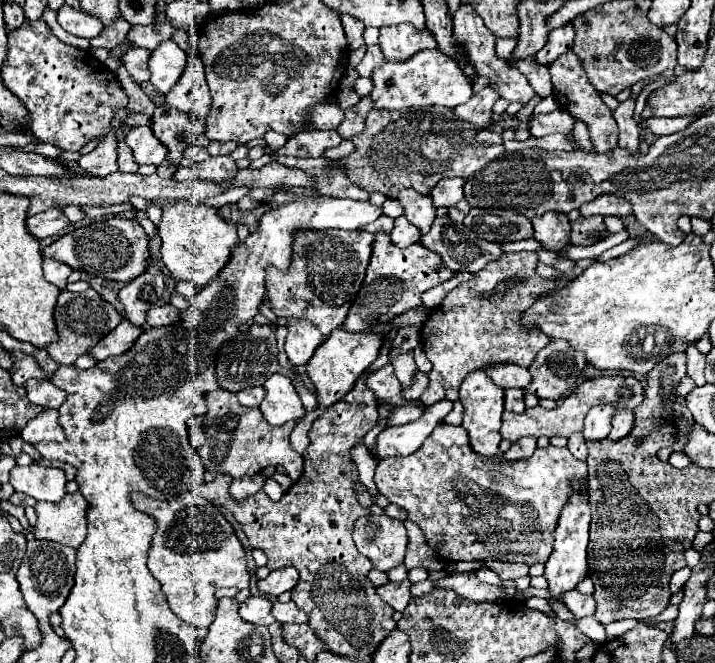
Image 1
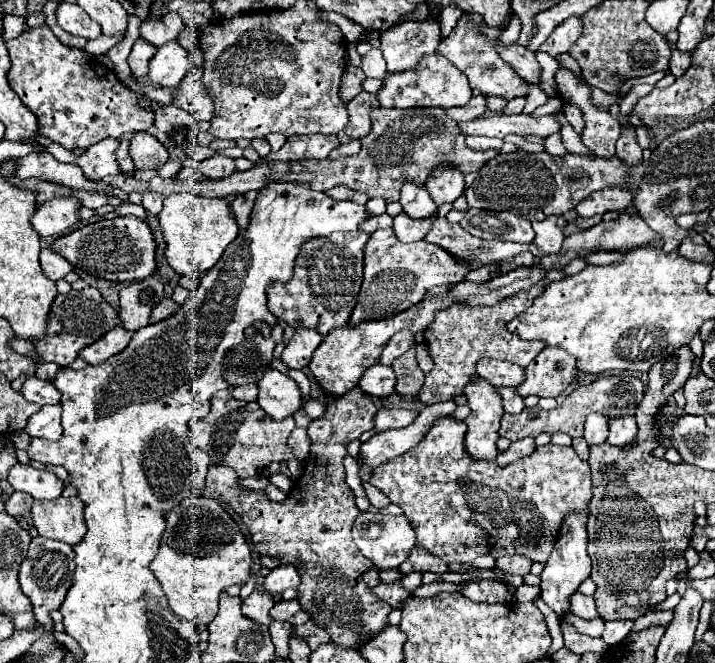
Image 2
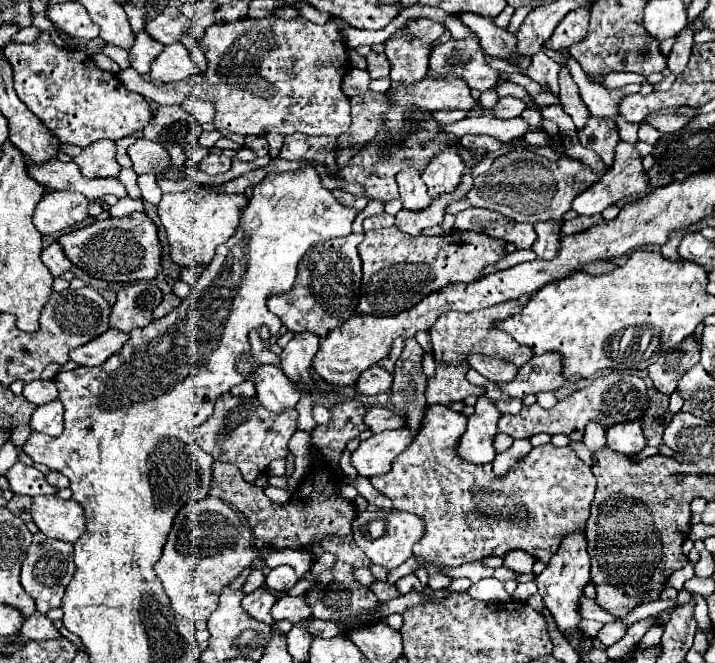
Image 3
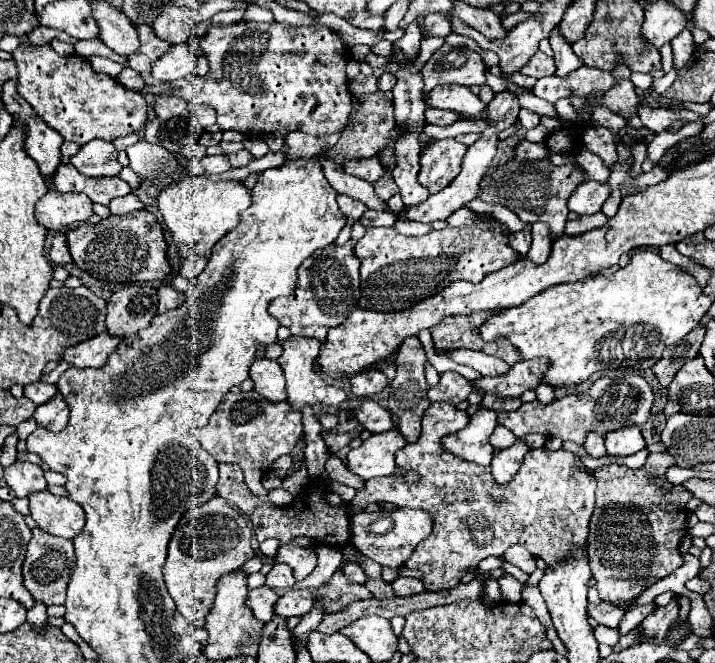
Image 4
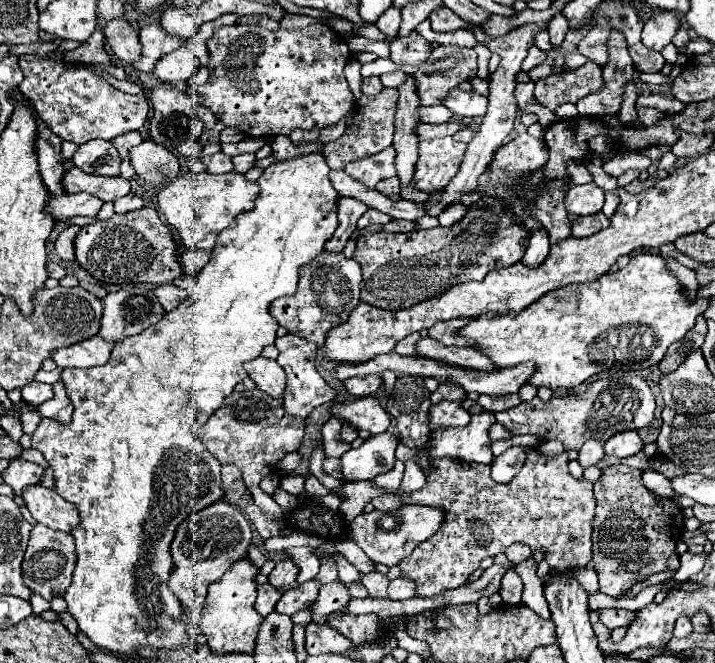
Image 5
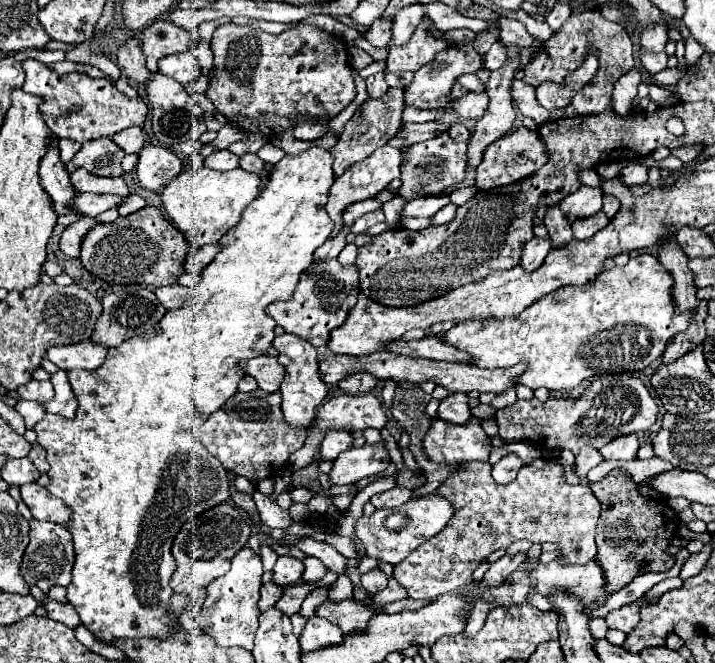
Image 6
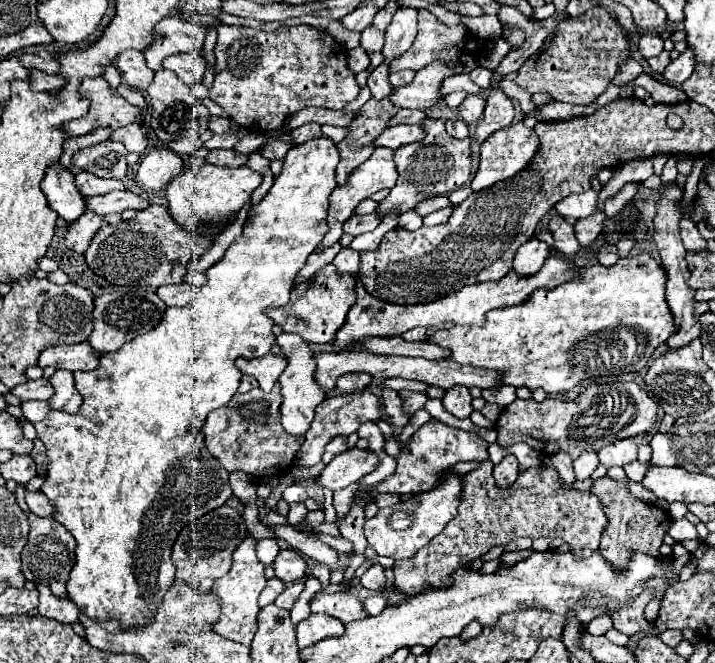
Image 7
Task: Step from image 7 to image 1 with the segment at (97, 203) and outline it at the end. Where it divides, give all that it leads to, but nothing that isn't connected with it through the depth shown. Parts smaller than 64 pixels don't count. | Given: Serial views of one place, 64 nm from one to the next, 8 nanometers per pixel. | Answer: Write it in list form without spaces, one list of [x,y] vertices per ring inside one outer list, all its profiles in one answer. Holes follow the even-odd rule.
[[[56,206],[46,212],[30,216],[26,224],[28,224],[28,230],[36,238],[50,238],[50,236],[60,236],[66,230],[66,226],[70,224],[70,220],[64,216],[62,206]]]

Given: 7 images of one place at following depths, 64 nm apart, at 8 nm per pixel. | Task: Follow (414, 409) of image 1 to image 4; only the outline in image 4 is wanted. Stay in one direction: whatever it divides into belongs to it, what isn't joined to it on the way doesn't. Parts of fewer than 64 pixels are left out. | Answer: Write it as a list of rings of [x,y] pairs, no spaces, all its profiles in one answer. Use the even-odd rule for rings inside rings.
[[[362,400],[356,408],[354,408],[354,416],[356,420],[366,428],[370,430],[372,434],[380,434],[380,432],[386,432],[390,430],[394,424],[392,424],[392,418],[390,414],[374,400]]]

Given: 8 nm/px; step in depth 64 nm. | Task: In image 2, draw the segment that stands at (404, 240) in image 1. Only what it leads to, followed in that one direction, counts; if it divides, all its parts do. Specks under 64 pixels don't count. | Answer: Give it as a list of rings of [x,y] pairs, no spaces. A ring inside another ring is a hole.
[[[400,212],[398,216],[394,216],[394,232],[400,240],[406,240],[406,242],[416,242],[420,238],[426,236],[426,232],[432,228],[434,220],[438,218],[438,214],[434,216],[428,216],[428,218],[410,218],[406,212]]]

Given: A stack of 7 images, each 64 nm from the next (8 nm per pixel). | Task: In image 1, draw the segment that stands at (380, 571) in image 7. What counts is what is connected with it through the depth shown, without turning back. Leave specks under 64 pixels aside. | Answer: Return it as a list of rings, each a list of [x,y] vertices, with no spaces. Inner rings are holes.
[[[404,580],[404,582],[388,582],[384,586],[378,586],[376,588],[378,596],[390,604],[394,610],[404,610],[408,600],[410,600],[410,584]]]

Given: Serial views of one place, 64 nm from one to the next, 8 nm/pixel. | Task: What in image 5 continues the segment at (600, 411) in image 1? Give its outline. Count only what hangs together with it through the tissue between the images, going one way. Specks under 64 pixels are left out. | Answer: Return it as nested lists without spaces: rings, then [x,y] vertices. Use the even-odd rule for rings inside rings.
[[[588,440],[578,452],[578,462],[582,468],[592,468],[602,458],[604,458],[604,450],[602,450],[602,444],[598,440]]]

